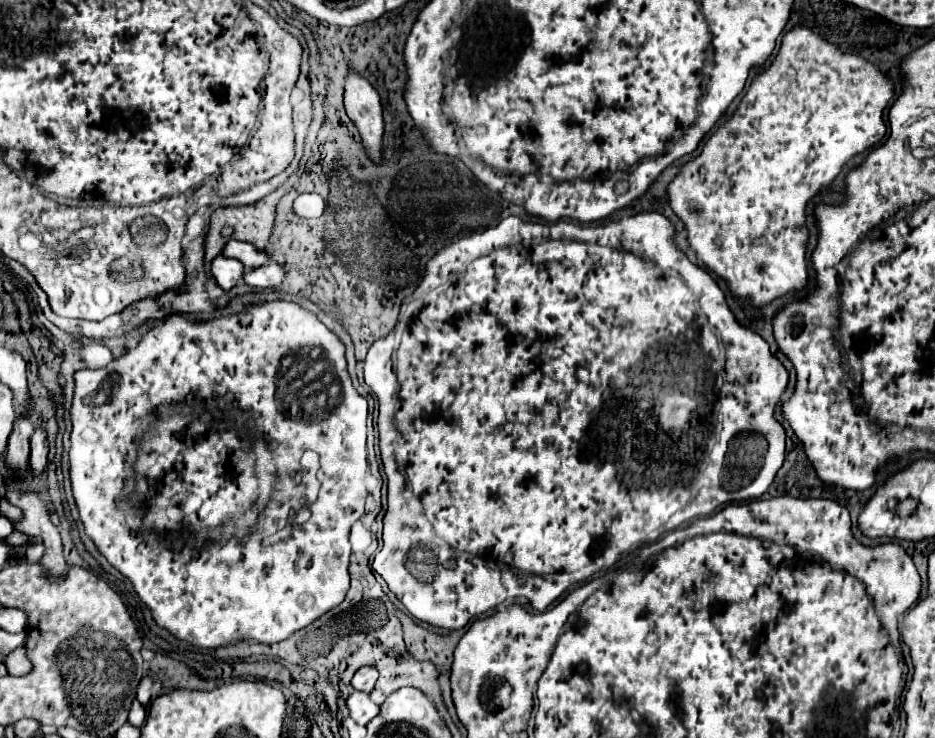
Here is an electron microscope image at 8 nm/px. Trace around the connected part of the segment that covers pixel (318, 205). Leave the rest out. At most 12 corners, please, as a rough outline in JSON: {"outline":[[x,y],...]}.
{"outline":[[298,194],[292,212],[302,218],[318,218],[324,198]]}

